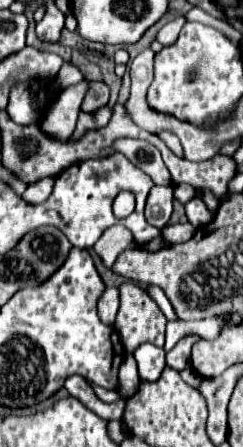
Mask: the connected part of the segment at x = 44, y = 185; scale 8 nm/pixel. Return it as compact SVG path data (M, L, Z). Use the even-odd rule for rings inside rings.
M44 178L32 186L26 188L26 192L22 194L22 198L28 202L28 204L40 204L40 202L46 202L48 196L52 194L52 186L54 186L54 178Z

